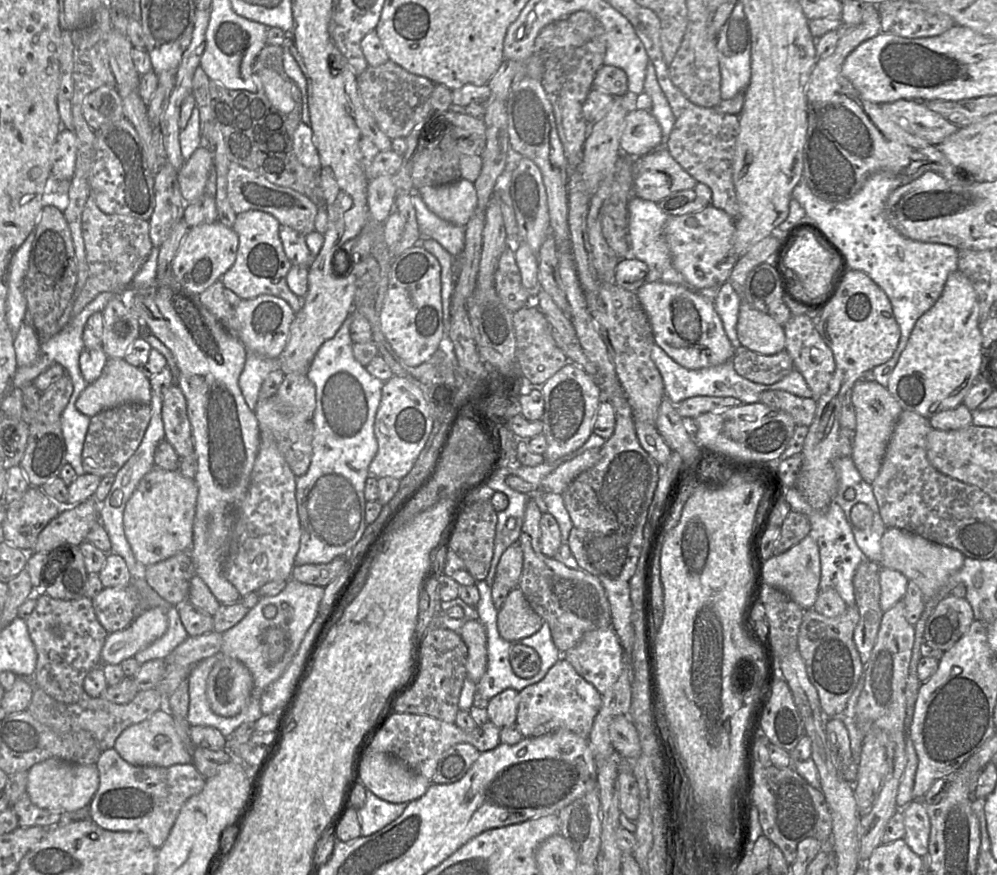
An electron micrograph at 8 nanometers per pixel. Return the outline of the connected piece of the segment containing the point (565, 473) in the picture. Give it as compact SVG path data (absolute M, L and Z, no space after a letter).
M600 449L586 450L572 460L564 462L541 481L540 489L546 493L562 494L579 474L598 463L601 459Z

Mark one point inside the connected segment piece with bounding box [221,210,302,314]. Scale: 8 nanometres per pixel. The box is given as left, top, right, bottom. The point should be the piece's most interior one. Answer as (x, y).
(261, 266)

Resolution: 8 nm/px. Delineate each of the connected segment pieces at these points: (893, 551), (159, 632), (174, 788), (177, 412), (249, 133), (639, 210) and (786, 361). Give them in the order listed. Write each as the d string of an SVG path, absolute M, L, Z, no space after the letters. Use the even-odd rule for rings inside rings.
M887 528L881 539L882 558L881 567L890 568L901 572L909 581L915 582L920 588L924 600L927 603L938 590L946 583L951 574L958 571L964 563L965 556L960 551L932 542L918 534L899 528Z
M165 608L143 612L127 628L107 635L101 651L102 663L120 665L162 637L167 627Z
M114 748L102 752L96 765L99 771L99 787L88 805L88 818L108 831L142 833L156 849L164 845L182 806L203 790L206 781L192 763L170 767L134 766L122 759Z
M176 383L163 393L161 408L165 439L173 446L179 458L194 453L186 399Z
M266 45L252 65L252 77L258 92L230 90L210 80L209 91L213 120L221 130L230 162L257 172L273 184L289 187L307 196L319 208L325 208L325 197L320 182L320 170L312 170L300 163L293 151L293 135L302 116L302 95L296 83L286 74L283 64L284 46ZM274 70L283 77L279 101L296 101L296 108L284 113L264 97L261 78L266 71Z
M631 197L628 202L628 212L630 256L643 261L648 266L645 282L662 282L680 285L692 291L695 290L696 293L713 302L718 294L719 287L696 289L674 268L664 235L667 215L659 208L658 203L638 197Z
M740 346L732 357L734 370L754 383L770 385L779 382L793 369L793 361L784 349L773 355L762 355Z

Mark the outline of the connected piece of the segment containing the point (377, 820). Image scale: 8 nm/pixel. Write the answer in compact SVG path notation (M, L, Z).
M366 789L365 804L358 809L361 836L370 836L397 819L408 803L390 803Z

